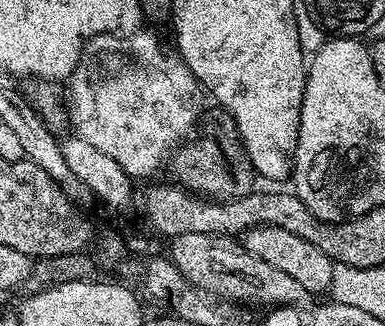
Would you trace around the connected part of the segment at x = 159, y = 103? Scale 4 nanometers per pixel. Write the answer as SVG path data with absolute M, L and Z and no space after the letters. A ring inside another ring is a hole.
M145 32L101 33L92 37L82 49L77 66L67 79L67 117L71 129L73 125L72 132L115 159L133 179L151 176L164 161L166 164L171 151L194 132L192 129L201 117L203 98L201 84L180 56L170 46L169 50L155 34Z

